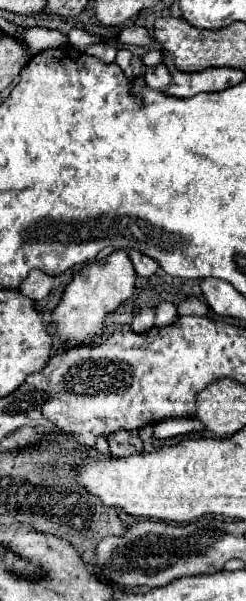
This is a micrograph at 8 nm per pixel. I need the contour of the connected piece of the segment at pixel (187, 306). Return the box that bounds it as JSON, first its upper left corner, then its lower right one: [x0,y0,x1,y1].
[177,296,209,314]

